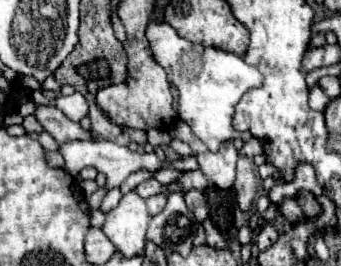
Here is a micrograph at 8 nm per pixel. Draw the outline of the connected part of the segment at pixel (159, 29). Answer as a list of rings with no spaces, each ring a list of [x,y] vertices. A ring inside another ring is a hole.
[[[152,22],[146,30],[150,50],[154,54],[154,60],[166,70],[168,80],[178,88],[180,102],[178,102],[178,118],[186,122],[192,132],[210,148],[218,150],[222,142],[242,138],[244,142],[250,140],[248,132],[238,132],[232,126],[234,108],[240,102],[240,98],[252,90],[262,86],[264,78],[262,74],[246,64],[240,56],[208,48],[202,44],[192,44],[176,34],[176,30],[166,22]]]

